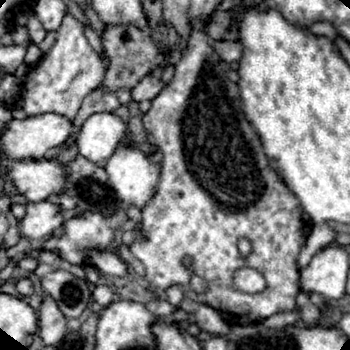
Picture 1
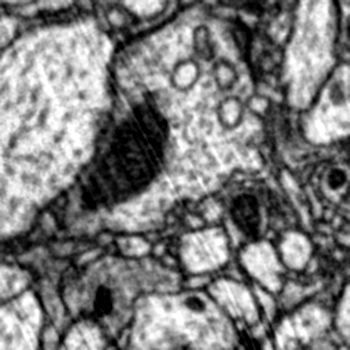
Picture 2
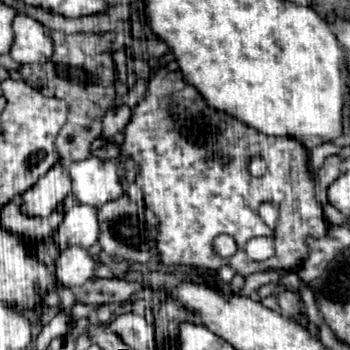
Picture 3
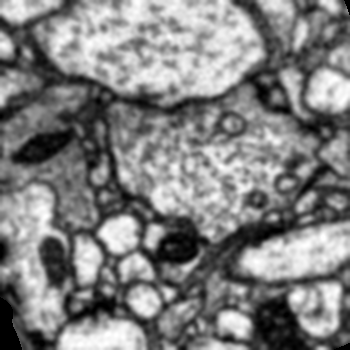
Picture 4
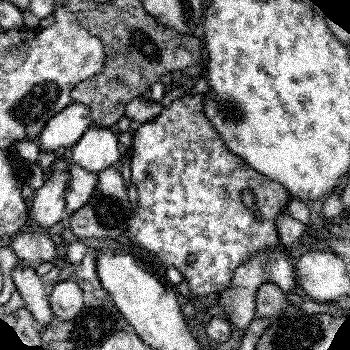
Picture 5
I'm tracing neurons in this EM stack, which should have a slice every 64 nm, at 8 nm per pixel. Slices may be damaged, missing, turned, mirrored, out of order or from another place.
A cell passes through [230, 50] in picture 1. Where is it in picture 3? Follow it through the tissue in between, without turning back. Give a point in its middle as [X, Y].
[81, 72]

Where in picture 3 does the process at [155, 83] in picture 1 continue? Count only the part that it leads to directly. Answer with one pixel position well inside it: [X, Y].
[116, 121]

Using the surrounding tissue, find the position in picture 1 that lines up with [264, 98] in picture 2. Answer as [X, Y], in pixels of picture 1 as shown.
[176, 297]

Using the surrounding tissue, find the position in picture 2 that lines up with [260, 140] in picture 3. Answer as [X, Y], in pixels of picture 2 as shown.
[124, 102]

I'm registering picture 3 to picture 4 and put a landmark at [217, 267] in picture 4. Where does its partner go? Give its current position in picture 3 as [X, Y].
[152, 274]

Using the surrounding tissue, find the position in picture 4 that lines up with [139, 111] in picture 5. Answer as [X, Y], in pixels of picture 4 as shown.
[107, 177]

